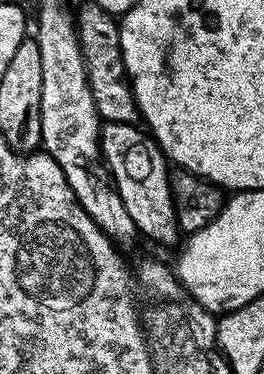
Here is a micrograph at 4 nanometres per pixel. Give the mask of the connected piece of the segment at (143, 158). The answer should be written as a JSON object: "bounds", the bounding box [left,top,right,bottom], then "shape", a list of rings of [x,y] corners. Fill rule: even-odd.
{"bounds":[101,122,179,246],"shape":[[[105,122],[101,128],[101,157],[105,159],[113,184],[127,208],[127,216],[153,242],[169,246],[179,235],[177,207],[173,205],[173,190],[169,186],[170,163],[157,142],[140,125],[128,122]]]}

